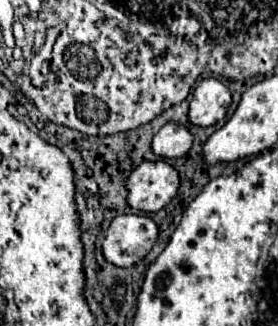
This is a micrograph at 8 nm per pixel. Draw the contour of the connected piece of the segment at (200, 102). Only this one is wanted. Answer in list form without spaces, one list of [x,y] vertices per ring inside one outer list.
[[[205,78],[193,92],[189,120],[197,126],[211,126],[227,116],[231,104],[229,88],[217,78]]]

